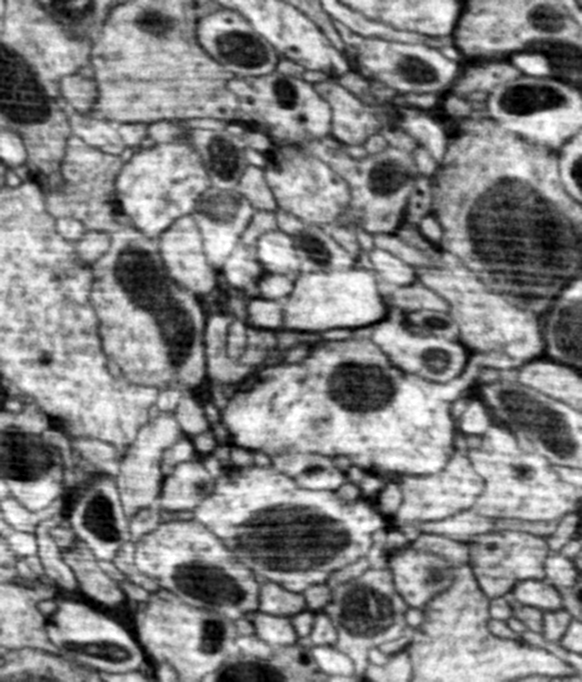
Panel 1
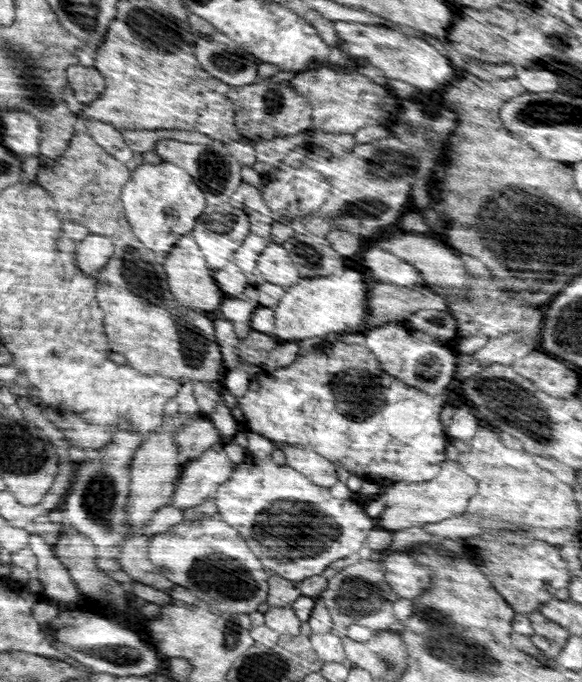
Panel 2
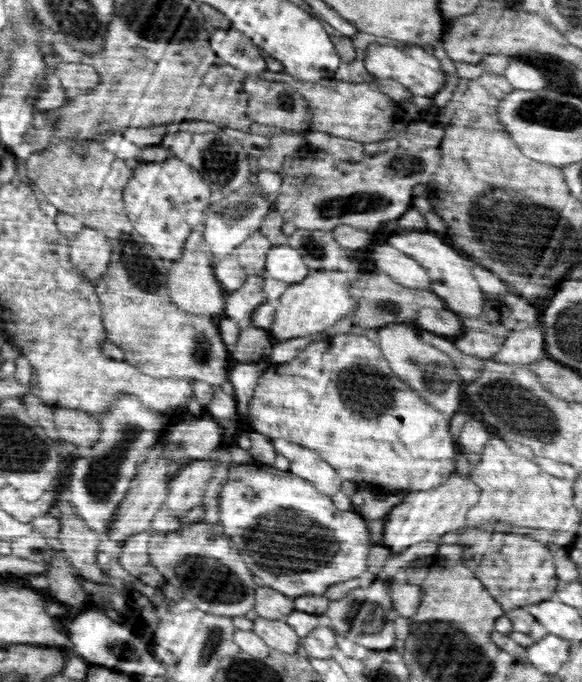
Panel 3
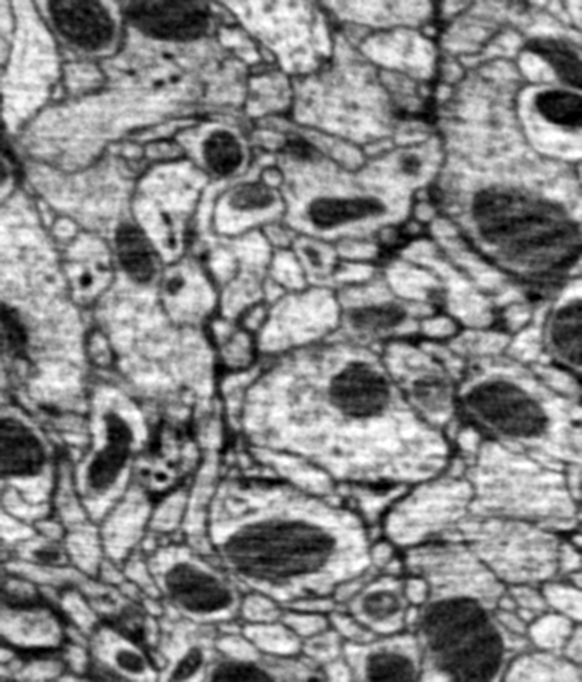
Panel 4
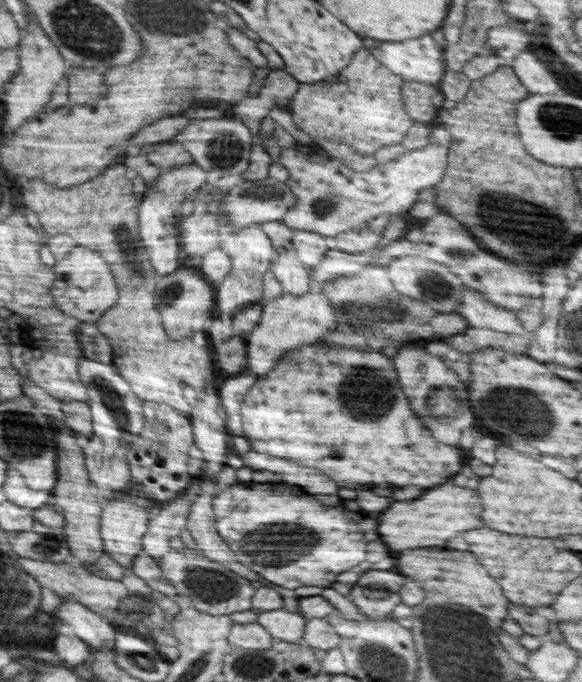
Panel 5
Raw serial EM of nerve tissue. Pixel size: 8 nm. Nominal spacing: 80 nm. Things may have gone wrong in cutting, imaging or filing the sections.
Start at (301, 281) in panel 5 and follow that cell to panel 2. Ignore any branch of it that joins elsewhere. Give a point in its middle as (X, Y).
(274, 264)

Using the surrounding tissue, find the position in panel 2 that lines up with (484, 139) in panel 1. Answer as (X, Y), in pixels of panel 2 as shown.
(492, 146)

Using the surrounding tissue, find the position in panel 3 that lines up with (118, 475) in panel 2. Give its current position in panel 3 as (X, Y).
(120, 473)

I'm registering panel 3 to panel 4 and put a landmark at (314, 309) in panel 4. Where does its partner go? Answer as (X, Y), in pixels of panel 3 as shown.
(317, 301)

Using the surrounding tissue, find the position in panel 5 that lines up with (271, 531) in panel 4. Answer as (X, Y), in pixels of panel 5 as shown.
(276, 526)

